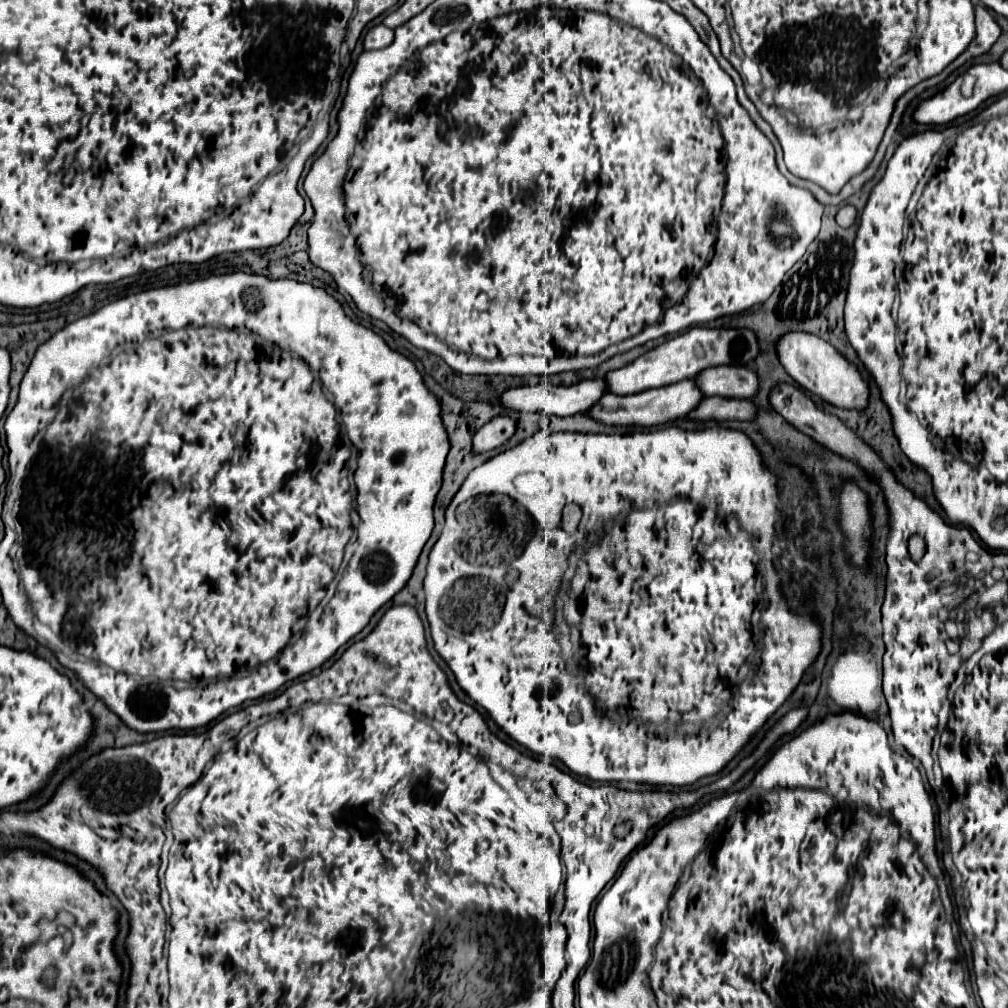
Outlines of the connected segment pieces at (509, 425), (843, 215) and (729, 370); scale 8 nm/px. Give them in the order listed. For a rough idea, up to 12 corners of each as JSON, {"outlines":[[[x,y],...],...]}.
{"outlines":[[[497,416],[473,436],[473,454],[505,444],[515,420]],[[843,206],[835,220],[839,226],[849,228],[855,222],[855,208]],[[741,366],[697,374],[703,396],[749,398],[757,376]]]}

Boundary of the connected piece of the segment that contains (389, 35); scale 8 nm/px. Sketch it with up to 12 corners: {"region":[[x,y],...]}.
{"region":[[377,24],[365,36],[365,50],[393,42],[393,30]]}

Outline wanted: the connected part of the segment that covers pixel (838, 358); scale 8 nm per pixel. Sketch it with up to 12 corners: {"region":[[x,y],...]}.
{"region":[[809,332],[775,342],[785,372],[839,408],[867,406],[867,382]]}

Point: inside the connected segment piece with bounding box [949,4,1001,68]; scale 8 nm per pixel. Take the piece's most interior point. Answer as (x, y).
(986, 31)

